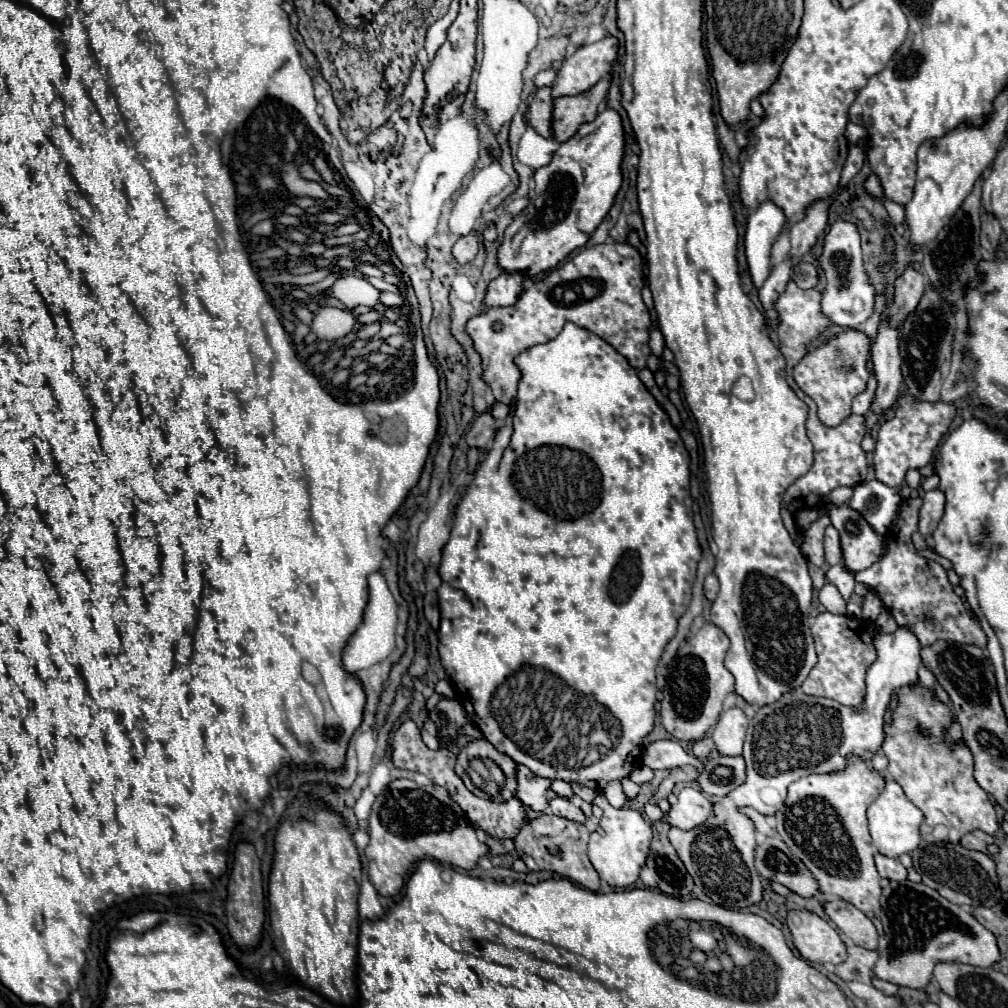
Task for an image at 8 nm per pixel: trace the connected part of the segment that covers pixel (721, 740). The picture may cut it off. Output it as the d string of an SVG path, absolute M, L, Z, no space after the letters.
M728 708L726 712L722 712L712 732L716 750L724 756L740 756L746 728L748 718L740 708Z

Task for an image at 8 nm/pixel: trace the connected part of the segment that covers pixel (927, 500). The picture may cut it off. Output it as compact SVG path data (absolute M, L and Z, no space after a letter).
M934 488L924 494L924 504L920 510L920 534L930 540L930 534L938 526L942 514L944 514L944 492L940 488Z

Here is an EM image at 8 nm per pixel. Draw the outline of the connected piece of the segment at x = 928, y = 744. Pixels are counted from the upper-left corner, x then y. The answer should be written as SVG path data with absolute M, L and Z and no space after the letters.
M914 684L914 686L902 686L896 690L898 706L892 712L892 722L884 726L884 744L882 752L888 758L888 772L890 776L902 786L906 798L916 804L924 812L924 824L920 826L922 838L926 842L952 842L958 844L960 838L972 830L982 830L986 834L996 834L998 830L998 818L994 812L994 804L990 796L978 786L974 780L974 762L972 754L966 746L952 744L948 746L944 742L944 730L950 728L950 724L956 720L952 708L938 700L934 690Z

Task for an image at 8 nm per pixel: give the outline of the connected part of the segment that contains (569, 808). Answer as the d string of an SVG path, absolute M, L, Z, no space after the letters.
M554 798L550 802L550 812L556 814L556 816L560 816L560 818L574 820L578 824L584 824L586 822L586 816L582 814L582 810L576 804L572 804L568 798Z

